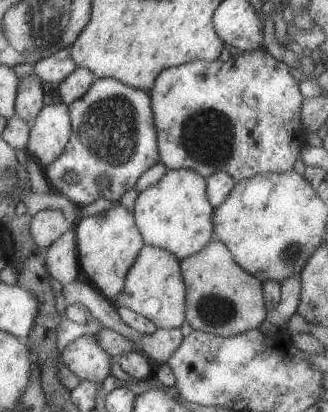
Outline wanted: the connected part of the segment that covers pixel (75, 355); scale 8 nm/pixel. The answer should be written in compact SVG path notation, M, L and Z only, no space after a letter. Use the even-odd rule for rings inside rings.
M82 335L64 346L61 359L79 381L98 383L110 374L111 361L116 358L98 346L95 336Z

